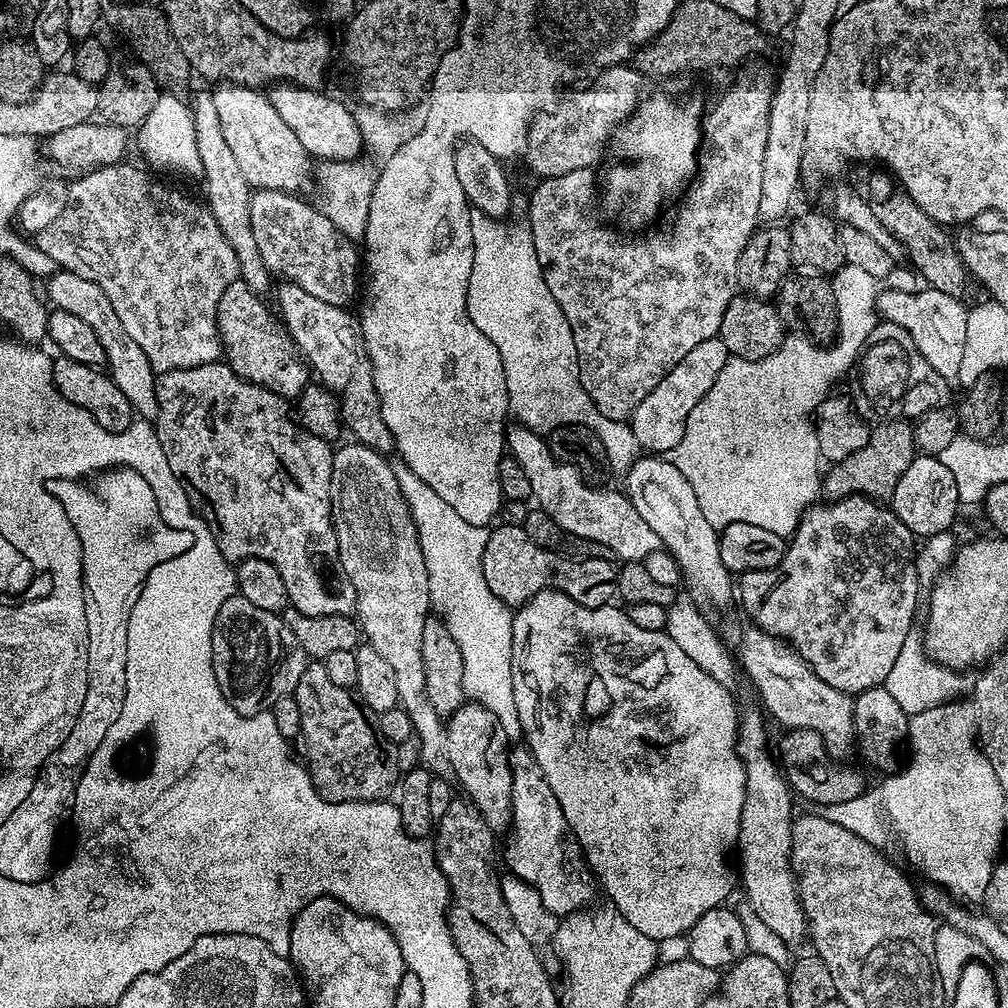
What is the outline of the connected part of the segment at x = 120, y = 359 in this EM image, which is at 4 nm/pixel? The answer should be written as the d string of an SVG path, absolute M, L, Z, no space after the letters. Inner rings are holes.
M58 270L47 277L46 283L48 283L46 296L53 309L61 308L70 314L78 314L78 318L82 318L86 326L90 326L90 330L98 334L98 342L102 342L104 358L110 369L112 381L116 383L118 390L122 390L122 394L126 394L133 409L139 415L141 412L144 416L155 417L158 412L157 373L154 371L153 364L148 361L147 354L126 334L122 322L118 322L118 314L110 298L106 298L106 294L94 281L87 280L79 272Z

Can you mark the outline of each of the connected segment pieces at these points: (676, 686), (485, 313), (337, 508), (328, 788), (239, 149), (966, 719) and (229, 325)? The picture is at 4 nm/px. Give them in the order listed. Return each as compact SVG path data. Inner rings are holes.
M541 590L526 603L515 609L512 618L513 641L520 642L525 636L524 664L536 683L536 700L540 703L540 717L536 720L537 732L533 734L530 747L532 756L538 762L550 790L562 806L562 814L568 820L571 835L576 835L578 843L584 847L584 856L592 867L591 875L604 883L611 898L611 905L625 916L634 929L640 930L657 942L664 939L683 937L691 933L693 926L711 908L719 908L732 892L734 872L728 869L728 851L733 851L736 836L740 832L742 806L746 794L744 763L736 749L738 735L738 712L732 705L732 696L725 685L714 682L706 670L698 667L687 654L678 647L678 642L670 639L667 631L642 630L630 622L627 611L620 612L613 606L584 608L574 602L564 592Z
M473 211L472 217L472 265L470 266L470 282L466 290L466 306L468 307L468 316L474 322L474 326L478 326L478 330L482 330L482 334L486 334L486 338L490 338L490 342L494 342L494 346L498 346L498 354L502 356L502 366L506 370L506 390L508 391L508 407L513 417L517 416L519 423L525 428L533 430L551 430L562 426L563 424L584 424L587 428L592 428L594 434L598 434L598 438L602 442L602 446L606 450L606 458L608 459L608 467L613 473L627 473L632 463L641 455L642 449L636 443L631 427L625 421L611 420L606 418L594 406L594 402L586 394L586 390L580 385L580 367L578 366L578 358L576 357L576 347L574 346L574 334L570 334L570 322L566 322L566 314L562 314L562 310L558 306L558 302L554 302L554 294L550 294L550 286L546 286L546 278L544 277L544 267L538 262L538 254L534 250L534 242L532 241L532 230L527 223L507 224L508 220L488 216L485 212Z
M348 442L345 448L337 447L332 453L332 471L334 483L334 499L332 501L332 526L334 529L334 544L336 540L336 552L340 555L340 568L345 572L347 583L351 584L352 589L356 592L356 611L359 627L362 629L363 635L366 637L367 643L374 646L374 650L378 650L378 654L382 654L382 658L386 658L386 662L390 662L391 669L394 670L394 682L398 682L398 704L410 714L410 722L412 723L412 731L415 739L420 739L420 752L428 760L441 759L444 756L444 734L446 731L442 718L439 713L434 711L430 706L430 702L426 698L424 690L424 667L422 666L422 626L425 620L430 616L430 601L428 599L428 571L426 570L426 562L422 554L422 546L420 539L416 533L416 523L412 520L412 515L408 510L408 504L404 500L404 495L400 489L401 477L396 476L396 472L387 464L385 457L379 452L375 452L372 448L368 448L365 444L359 442Z
M320 662L304 667L294 695L302 713L300 735L308 755L308 777L321 798L331 804L385 799L387 792L398 784L396 760L387 752L389 749L382 743L369 713L361 707L357 697L349 689L337 686Z
M228 82L221 83L217 88L220 89L213 91L211 97L218 114L218 126L222 128L226 146L230 146L249 187L252 190L269 188L275 192L290 193L300 190L296 188L304 184L309 157L294 130L290 130L290 126L282 122L278 110L270 106L267 95L260 93L259 96L255 87L233 86Z
M955 700L909 717L907 739L909 746L910 744L912 746L912 760L902 772L893 773L892 775L894 776L883 782L882 808L889 826L894 832L896 844L905 860L928 879L939 882L940 885L946 888L959 890L962 894L968 894L973 889L978 892L983 891L986 883L989 882L990 874L998 856L998 853L996 853L996 808L998 809L1001 805L1001 786L999 786L994 775L992 764L990 764L988 757L978 743L978 725L975 718L975 709L969 703L966 705L963 702L962 700Z
M238 278L222 290L222 298L218 298L218 310L216 311L216 331L220 333L220 347L223 359L232 367L243 380L249 380L251 384L270 390L274 394L285 398L293 398L308 384L310 369L302 359L297 347L292 342L287 328L278 319L277 313L272 312L256 297L256 292L247 284L247 279Z

